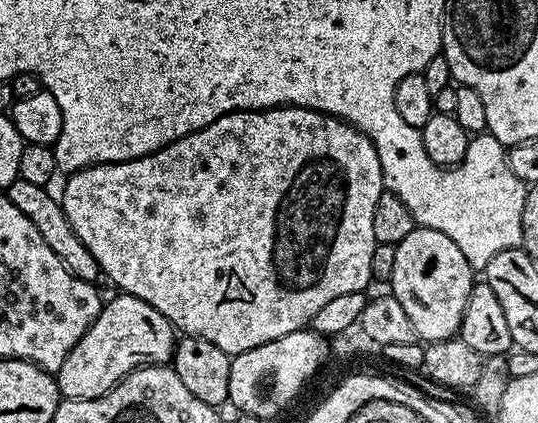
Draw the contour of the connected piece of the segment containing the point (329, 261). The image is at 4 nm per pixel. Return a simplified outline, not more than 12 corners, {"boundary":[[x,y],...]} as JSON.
{"boundary":[[228,113],[68,174],[120,292],[236,355],[368,290],[371,139]]}

